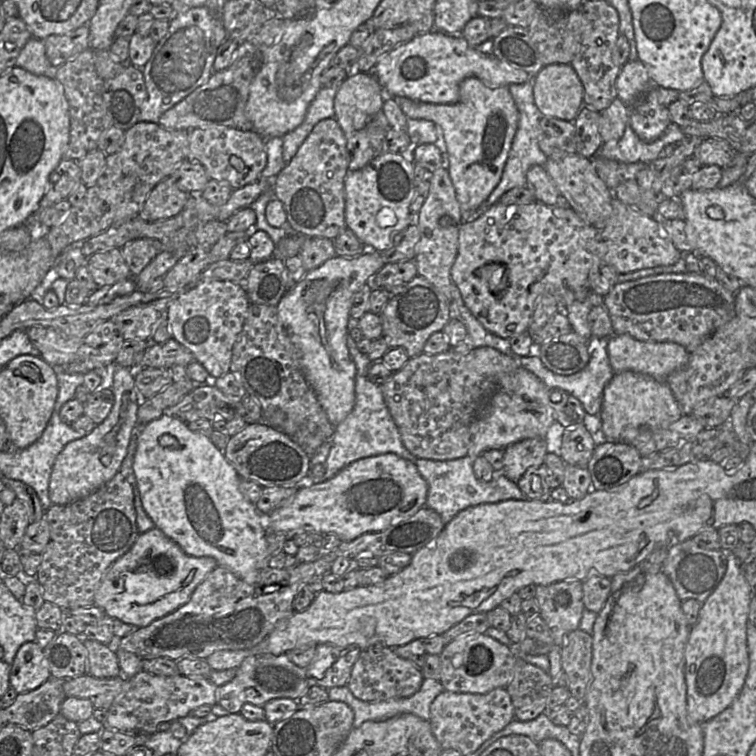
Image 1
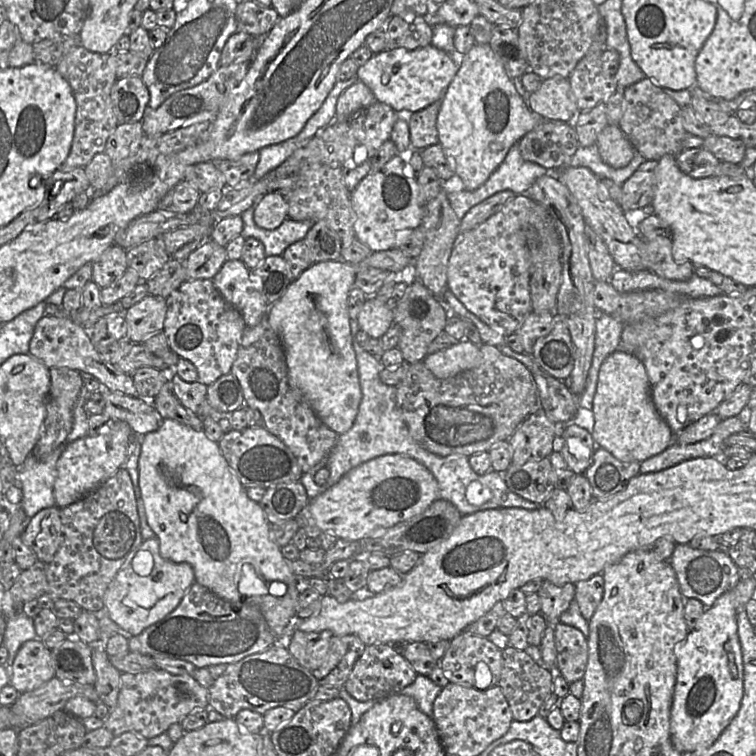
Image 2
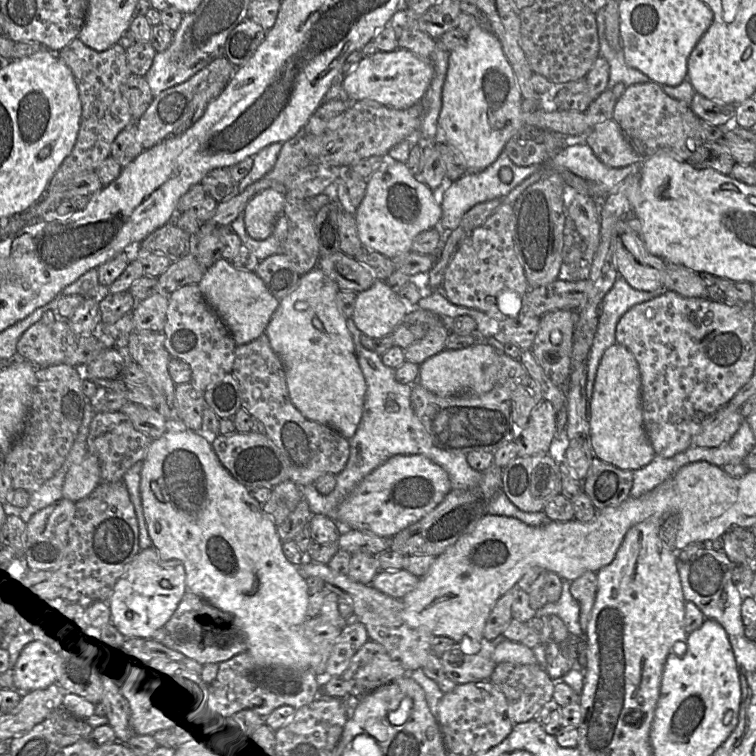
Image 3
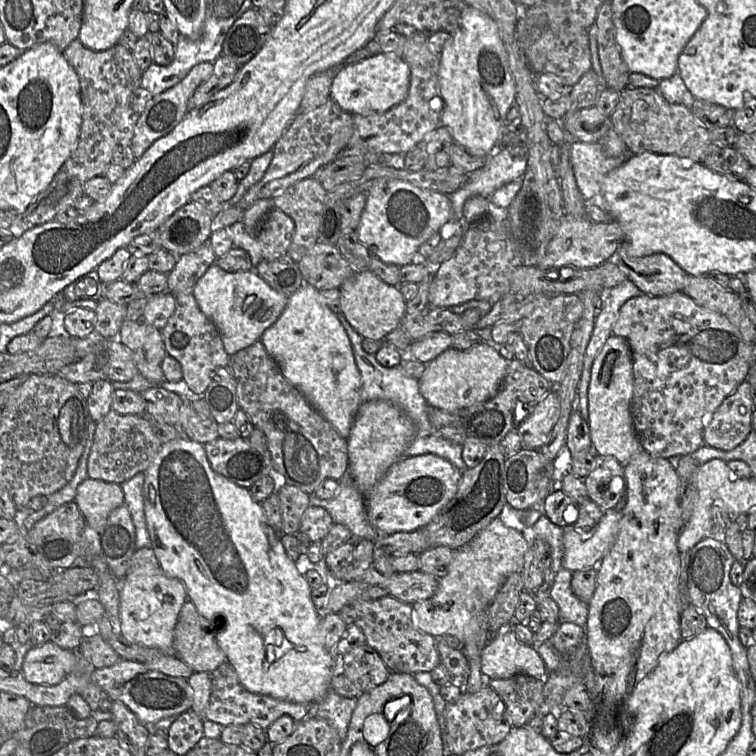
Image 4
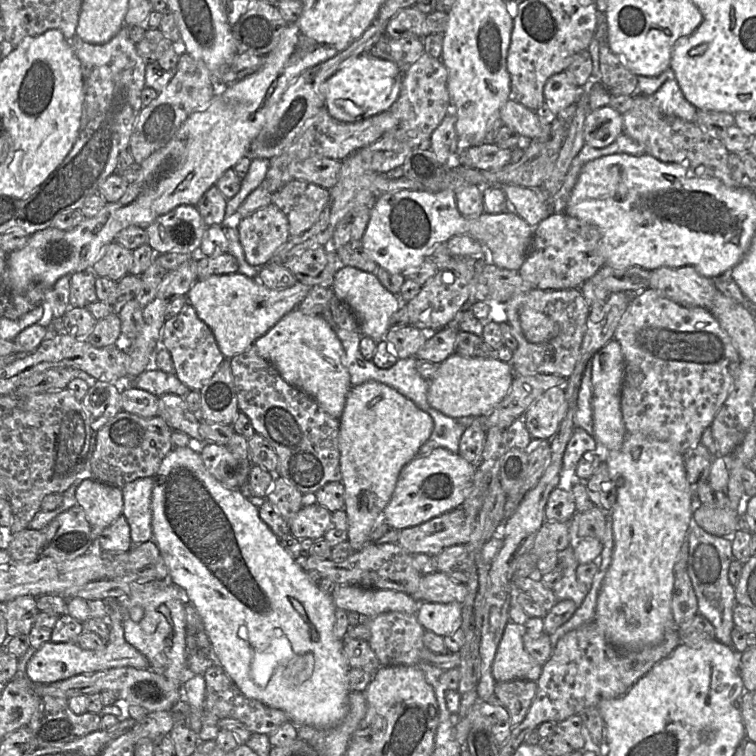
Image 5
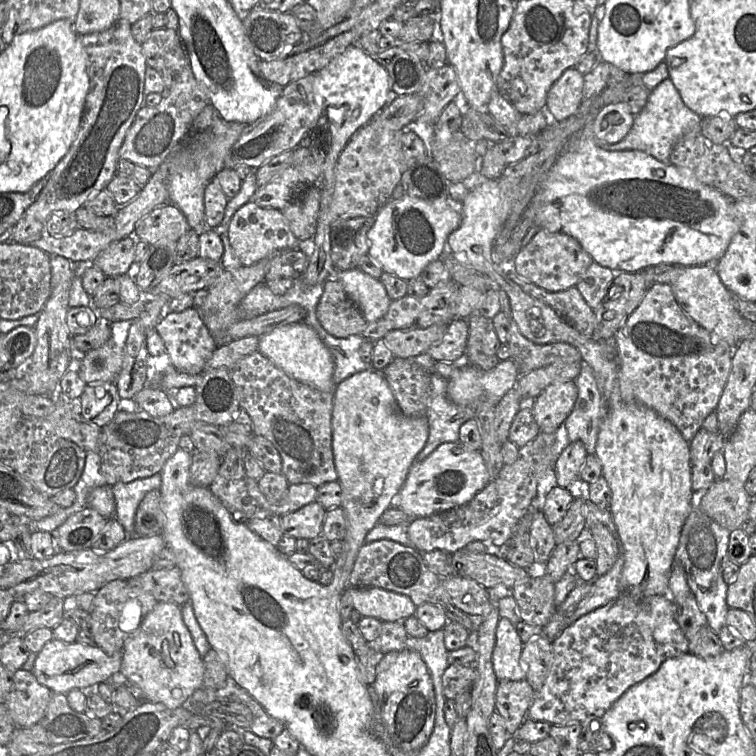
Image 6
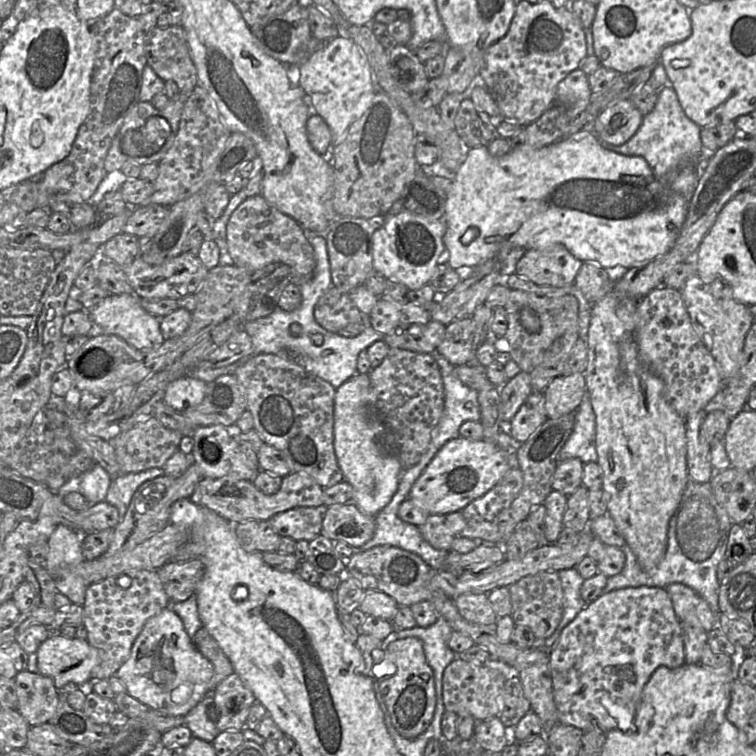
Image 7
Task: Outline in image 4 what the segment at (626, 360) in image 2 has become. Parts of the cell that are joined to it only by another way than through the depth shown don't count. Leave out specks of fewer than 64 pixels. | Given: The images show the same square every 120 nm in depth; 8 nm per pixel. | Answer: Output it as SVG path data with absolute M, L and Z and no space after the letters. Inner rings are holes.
M611 335L594 360L588 390L589 427L597 455L612 456L625 466L641 450L633 424L631 401L634 389L632 357L625 339Z

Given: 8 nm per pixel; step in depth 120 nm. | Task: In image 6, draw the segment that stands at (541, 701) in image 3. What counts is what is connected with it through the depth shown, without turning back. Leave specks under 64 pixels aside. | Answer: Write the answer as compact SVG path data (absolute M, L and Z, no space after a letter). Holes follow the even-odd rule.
M525 679L499 681L495 697L495 711L505 721L506 740L512 738L527 718L534 695L535 691Z

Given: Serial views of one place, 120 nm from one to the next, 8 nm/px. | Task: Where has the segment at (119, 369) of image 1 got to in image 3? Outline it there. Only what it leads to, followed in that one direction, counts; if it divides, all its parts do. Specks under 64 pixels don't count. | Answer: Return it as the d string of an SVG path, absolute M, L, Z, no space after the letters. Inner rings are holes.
M88 453L84 460L73 465L66 474L62 488L64 499L76 503L87 498L102 482L99 460Z

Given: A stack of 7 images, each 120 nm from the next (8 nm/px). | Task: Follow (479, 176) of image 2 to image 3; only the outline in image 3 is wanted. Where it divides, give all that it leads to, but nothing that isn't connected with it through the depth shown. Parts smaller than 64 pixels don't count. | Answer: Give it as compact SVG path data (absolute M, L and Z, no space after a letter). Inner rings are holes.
M480 25L470 30L464 45L449 52L438 122L446 142L463 157L468 172L481 171L491 165L509 139L524 125L567 136L586 136L592 128L584 112L542 109L524 112L513 69L499 39Z

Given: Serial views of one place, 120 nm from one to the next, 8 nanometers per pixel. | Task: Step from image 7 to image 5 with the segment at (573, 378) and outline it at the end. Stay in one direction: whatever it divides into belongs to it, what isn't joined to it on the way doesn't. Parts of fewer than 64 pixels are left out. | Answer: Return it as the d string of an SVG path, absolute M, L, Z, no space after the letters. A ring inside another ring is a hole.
M563 387L552 388L535 400L523 414L526 428L534 440L551 440L567 412Z

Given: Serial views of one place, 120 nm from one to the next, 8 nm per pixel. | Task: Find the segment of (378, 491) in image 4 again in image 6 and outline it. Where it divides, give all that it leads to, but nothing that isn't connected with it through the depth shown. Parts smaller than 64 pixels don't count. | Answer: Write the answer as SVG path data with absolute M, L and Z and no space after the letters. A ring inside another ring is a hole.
M460 441L446 442L423 461L413 463L394 506L413 518L427 517L468 503L489 482L480 451L468 449Z

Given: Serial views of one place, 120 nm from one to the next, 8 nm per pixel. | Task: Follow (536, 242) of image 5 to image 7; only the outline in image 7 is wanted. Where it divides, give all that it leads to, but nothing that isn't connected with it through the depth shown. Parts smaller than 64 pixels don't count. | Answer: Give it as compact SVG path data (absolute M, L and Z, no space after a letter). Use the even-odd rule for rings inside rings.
M555 244L546 249L526 250L515 273L538 285L564 287L574 284L582 264L562 244Z

